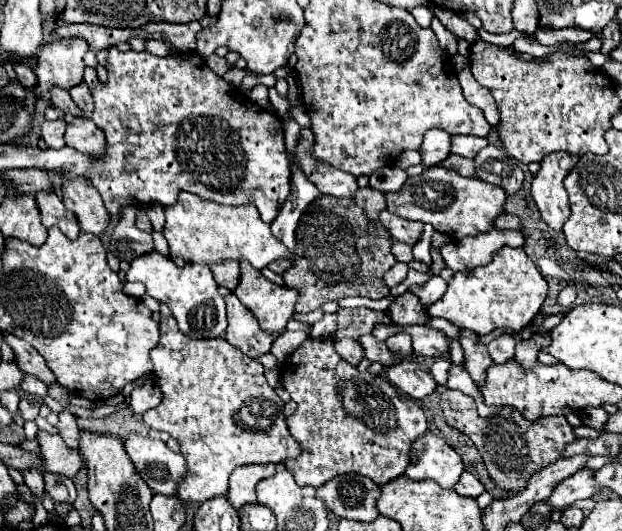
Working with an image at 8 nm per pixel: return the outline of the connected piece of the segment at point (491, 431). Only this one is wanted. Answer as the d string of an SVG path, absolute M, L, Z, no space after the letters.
M459 390L443 392L439 406L443 410L445 422L473 440L473 444L483 456L489 476L495 480L499 488L503 488L509 494L521 492L523 484L527 484L531 474L535 474L539 468L545 468L545 464L555 462L559 458L559 452L563 452L563 448L571 440L575 440L573 426L565 420L565 416L543 416L531 422L523 418L519 410L503 406L491 418L481 418L477 414L475 400Z

